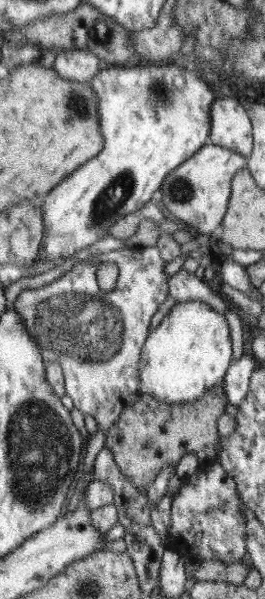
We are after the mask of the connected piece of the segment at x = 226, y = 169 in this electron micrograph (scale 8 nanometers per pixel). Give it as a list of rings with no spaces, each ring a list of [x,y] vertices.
[[[209,142],[202,150],[195,152],[190,159],[168,174],[163,187],[160,188],[162,190],[160,199],[184,227],[198,234],[210,235],[222,224],[224,216],[227,215],[232,179],[238,171],[243,170],[247,161],[248,158],[240,153]]]

